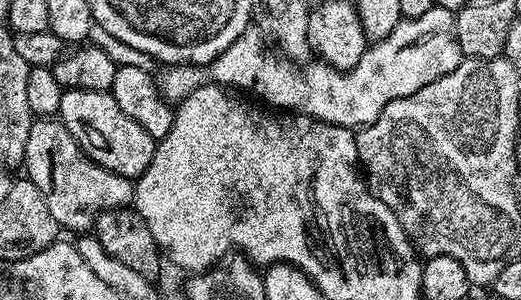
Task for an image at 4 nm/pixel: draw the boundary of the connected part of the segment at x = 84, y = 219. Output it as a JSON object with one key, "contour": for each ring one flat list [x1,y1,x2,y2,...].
{"contour":[[55,117,33,121,30,136,26,136,26,152,23,169,26,177,44,194,46,208,50,208,50,216,54,216,57,227,76,232,88,232,95,227,96,218,102,212,131,207,136,196,133,179,118,176,118,172,110,172,99,166,70,136,63,122]]}

